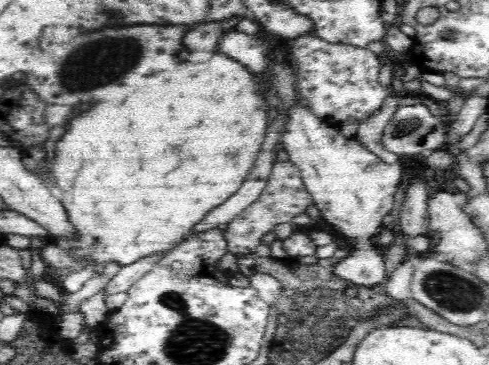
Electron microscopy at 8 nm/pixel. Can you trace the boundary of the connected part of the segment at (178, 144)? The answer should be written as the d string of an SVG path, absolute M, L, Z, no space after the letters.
M217 53L213 55L207 63L181 63L177 65L175 71L161 71L155 75L143 75L141 73L129 73L127 77L123 77L123 81L115 87L119 89L119 93L115 93L113 101L96 101L95 107L91 107L87 113L79 115L73 119L73 123L69 123L67 133L56 141L57 155L54 155L53 171L51 174L57 181L57 187L61 189L61 203L67 209L69 221L75 227L77 235L70 240L57 238L55 246L65 250L69 256L84 263L93 263L93 265L103 265L103 263L119 263L123 265L131 265L147 255L155 255L155 253L167 253L171 251L175 245L183 243L193 227L217 205L221 205L223 201L227 201L239 187L241 183L247 179L249 171L255 165L257 153L265 141L265 133L269 127L269 115L267 111L267 101L263 99L263 87L255 83L255 79L249 75L249 71L239 65L237 61L233 61L231 57Z

